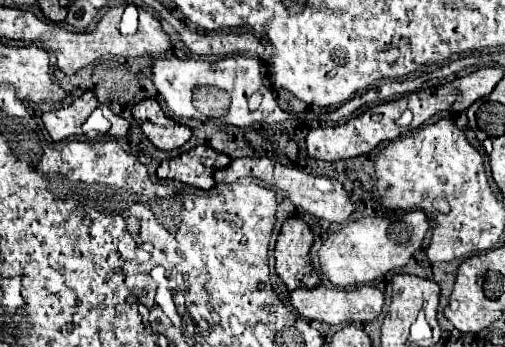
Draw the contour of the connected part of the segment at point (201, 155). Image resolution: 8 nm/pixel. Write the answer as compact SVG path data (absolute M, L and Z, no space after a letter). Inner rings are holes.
M196 147L188 153L182 153L176 159L162 161L158 167L160 179L174 179L196 189L212 189L214 187L214 171L230 165L230 157L218 153L210 147Z

